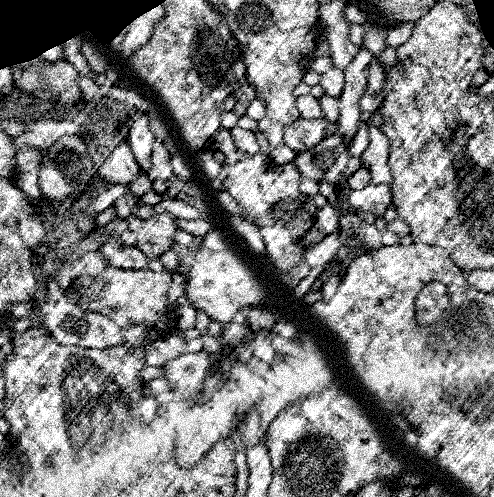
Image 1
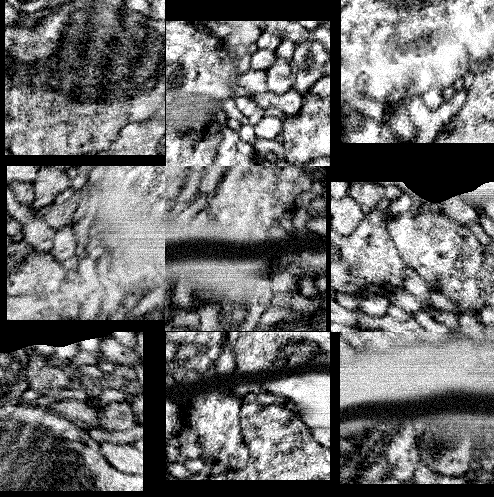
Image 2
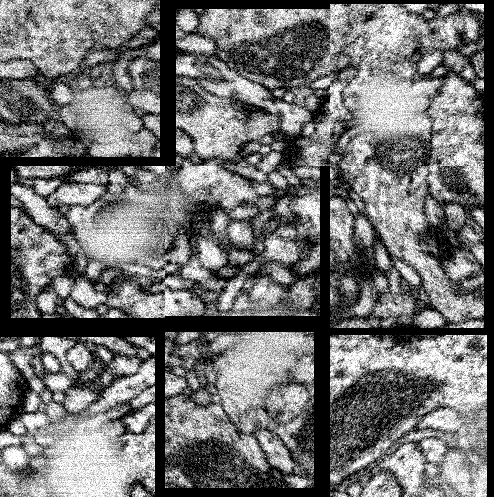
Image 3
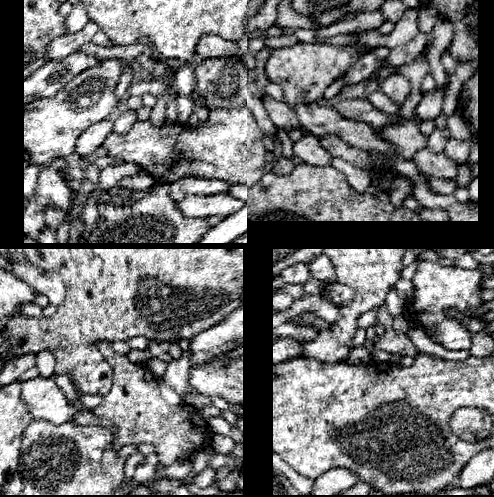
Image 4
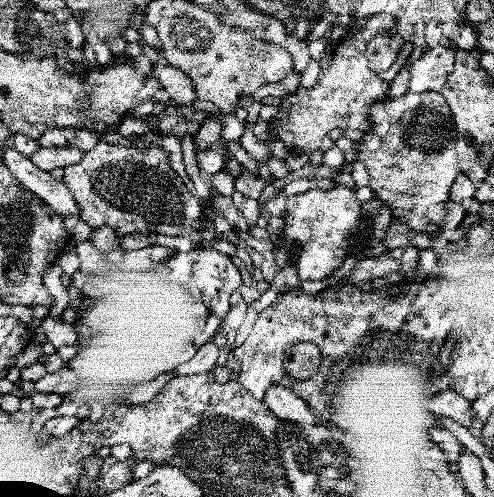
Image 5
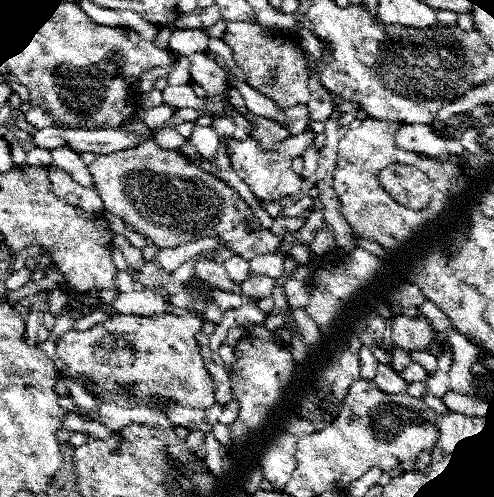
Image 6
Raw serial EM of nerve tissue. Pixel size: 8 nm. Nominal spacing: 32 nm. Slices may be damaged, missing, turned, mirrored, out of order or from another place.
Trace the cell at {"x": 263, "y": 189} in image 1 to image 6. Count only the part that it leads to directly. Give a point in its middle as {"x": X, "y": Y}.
{"x": 268, "y": 174}

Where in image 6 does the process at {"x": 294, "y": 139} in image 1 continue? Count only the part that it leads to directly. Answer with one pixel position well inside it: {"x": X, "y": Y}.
{"x": 210, "y": 74}

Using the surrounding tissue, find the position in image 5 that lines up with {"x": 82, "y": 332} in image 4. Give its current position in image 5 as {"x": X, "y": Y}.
{"x": 397, "y": 5}

